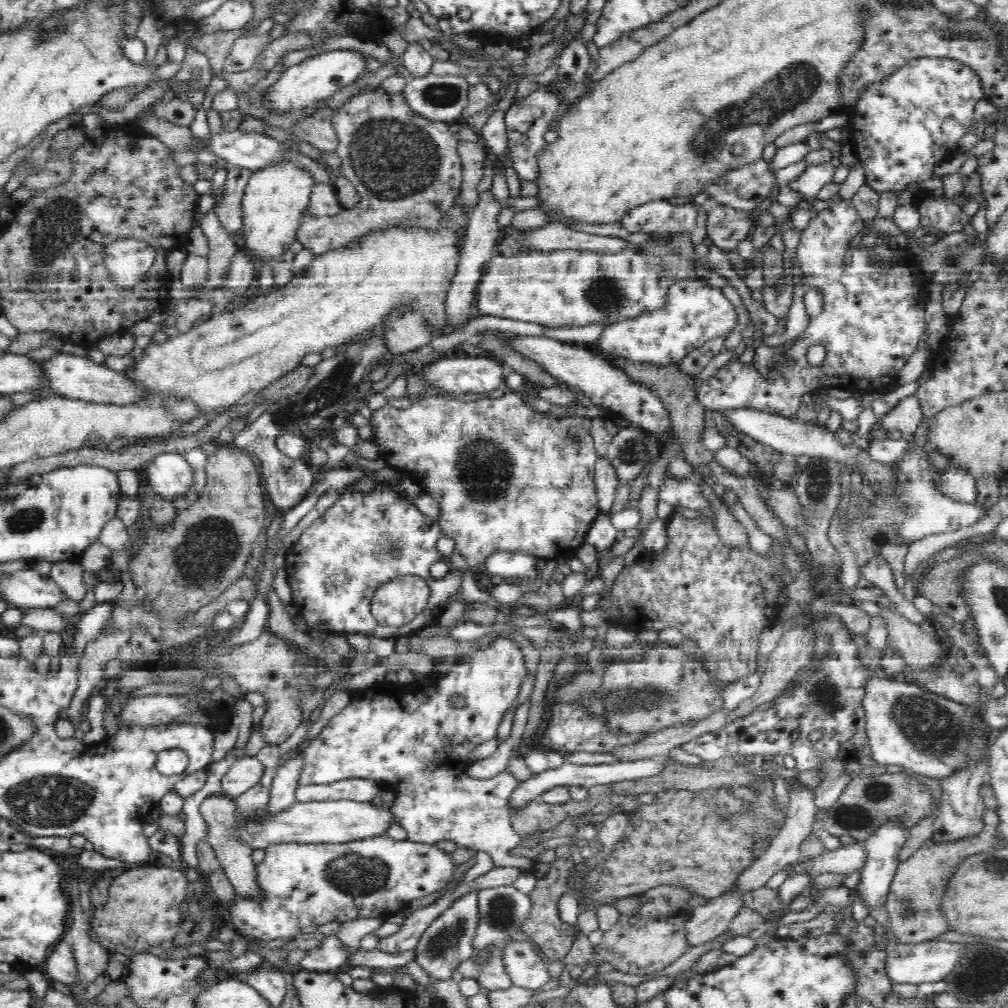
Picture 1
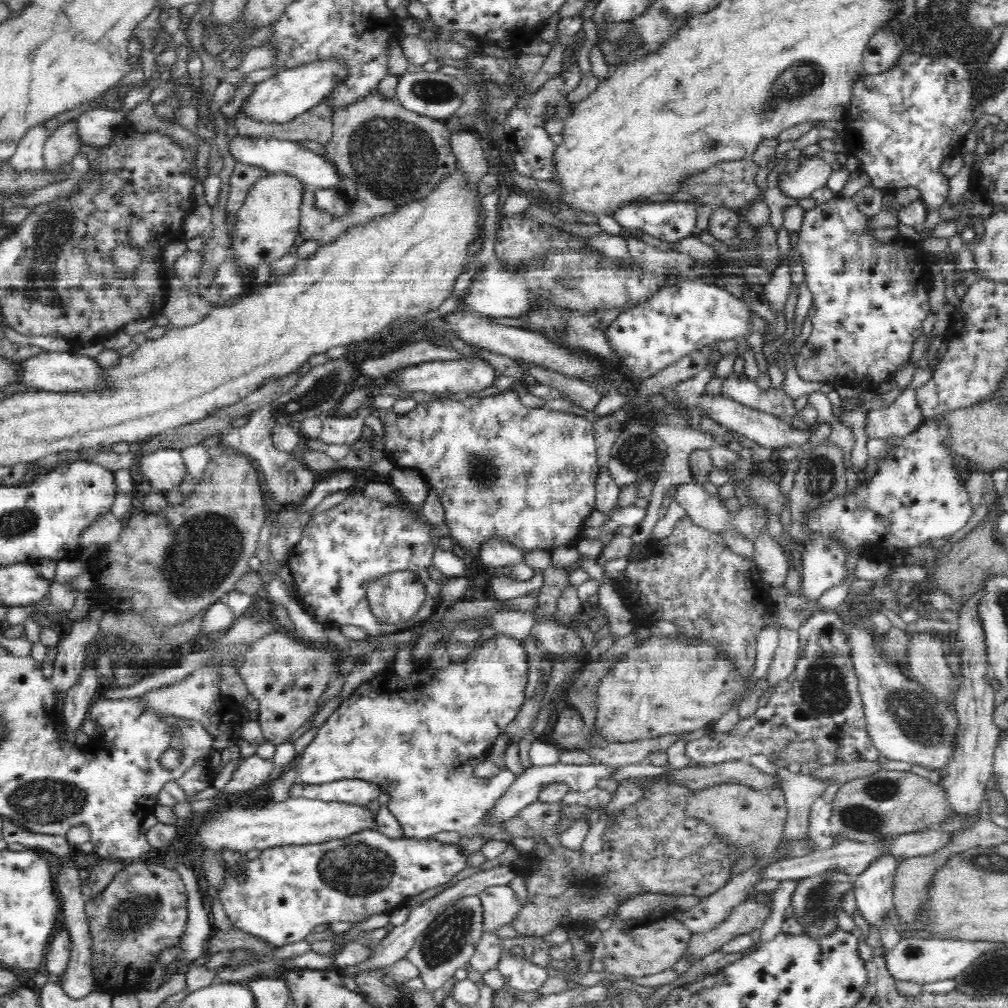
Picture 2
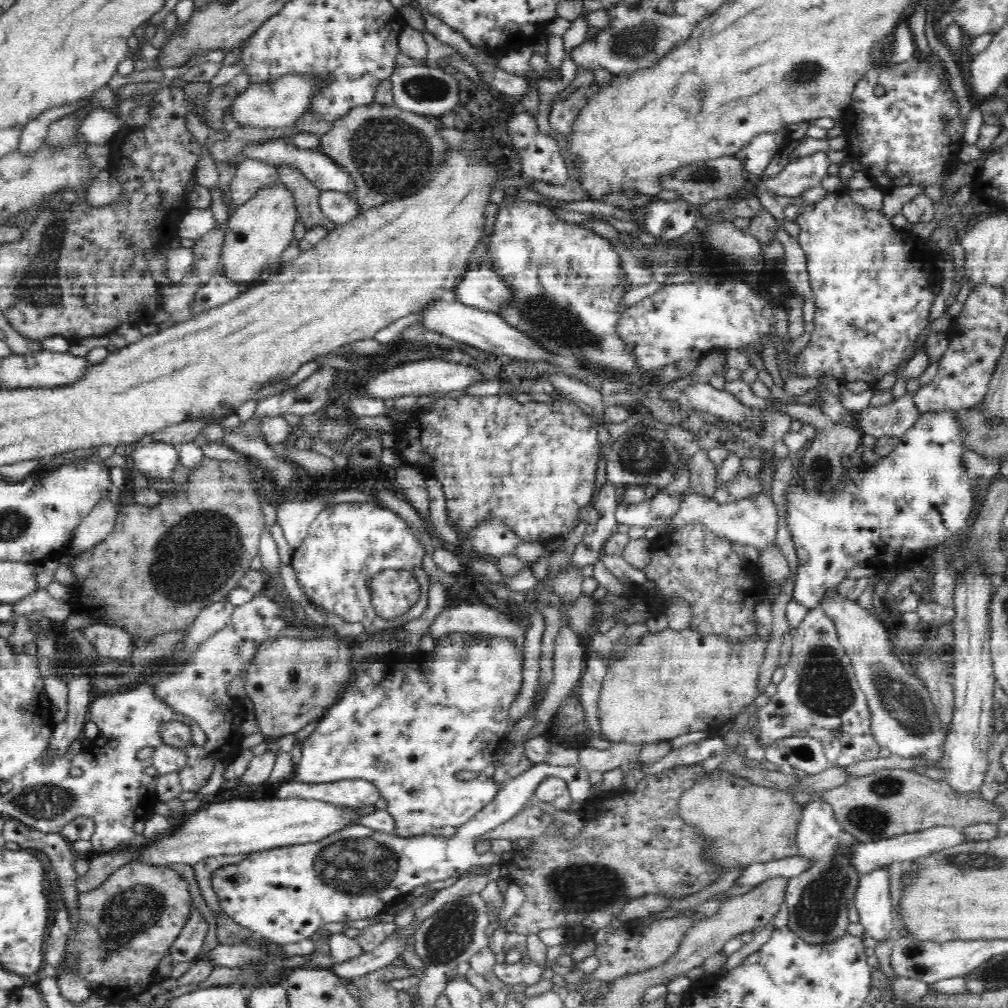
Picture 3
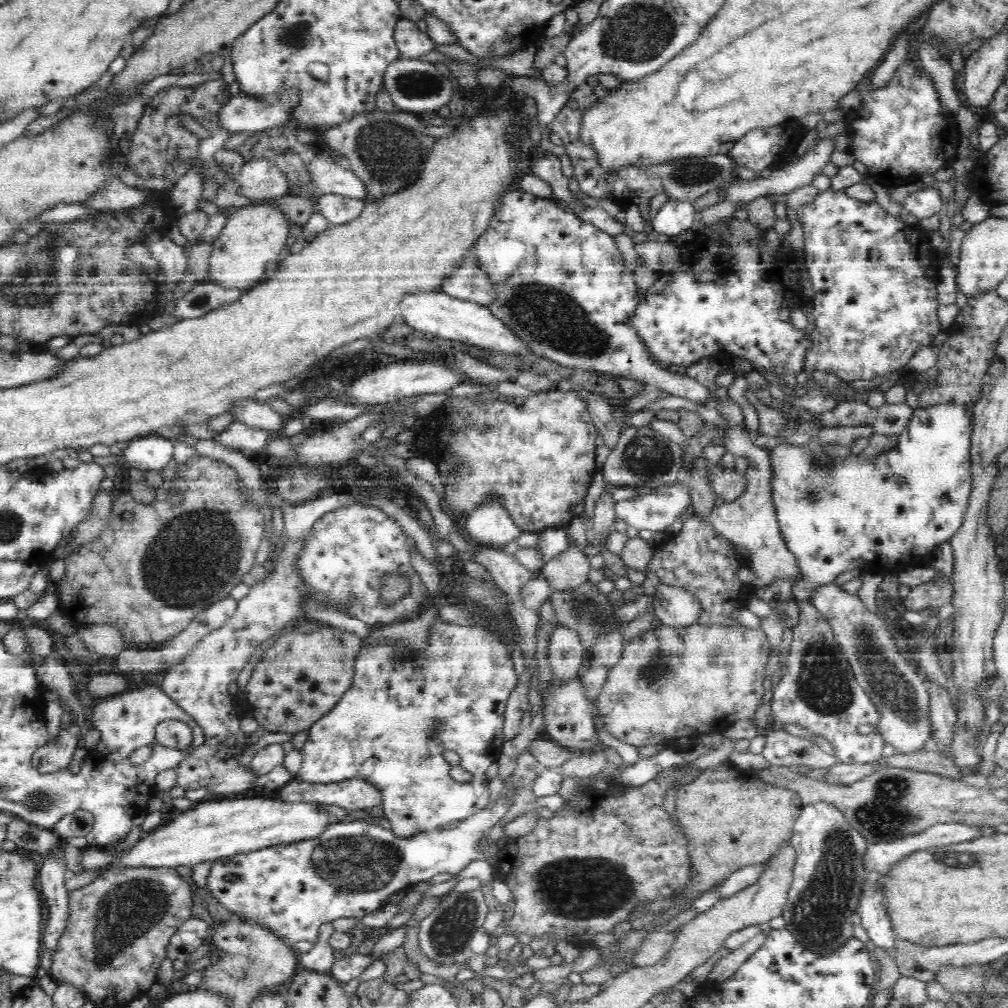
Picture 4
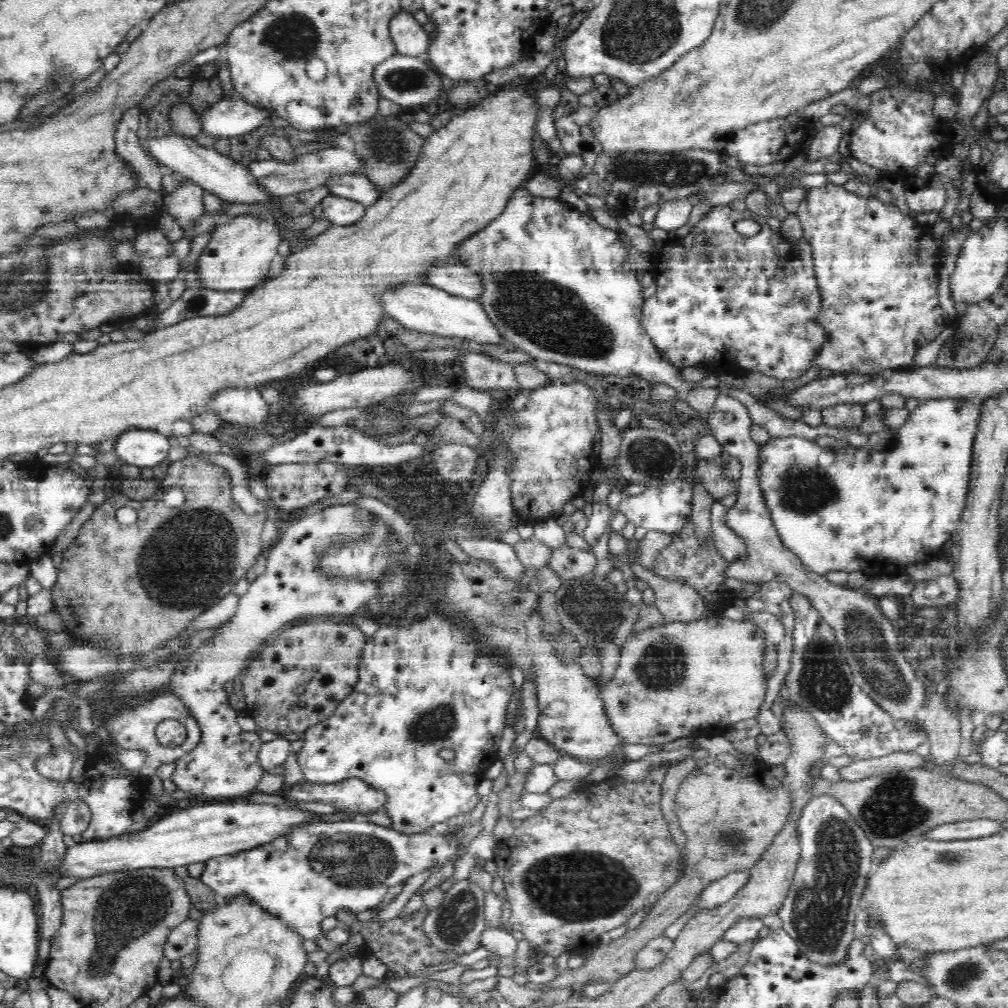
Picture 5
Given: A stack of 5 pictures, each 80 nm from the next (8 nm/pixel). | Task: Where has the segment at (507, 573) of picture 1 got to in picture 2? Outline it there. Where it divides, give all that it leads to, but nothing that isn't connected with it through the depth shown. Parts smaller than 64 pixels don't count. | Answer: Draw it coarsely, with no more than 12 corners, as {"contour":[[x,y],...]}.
{"contour":[[490,541],[479,558],[492,574],[526,563],[524,552]]}

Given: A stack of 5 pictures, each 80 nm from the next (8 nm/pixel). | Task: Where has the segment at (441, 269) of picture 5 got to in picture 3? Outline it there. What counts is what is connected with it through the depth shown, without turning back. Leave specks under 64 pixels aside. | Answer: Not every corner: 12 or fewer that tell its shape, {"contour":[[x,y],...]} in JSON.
{"contour":[[490,260],[470,261],[453,290],[483,313],[504,314],[516,287]]}

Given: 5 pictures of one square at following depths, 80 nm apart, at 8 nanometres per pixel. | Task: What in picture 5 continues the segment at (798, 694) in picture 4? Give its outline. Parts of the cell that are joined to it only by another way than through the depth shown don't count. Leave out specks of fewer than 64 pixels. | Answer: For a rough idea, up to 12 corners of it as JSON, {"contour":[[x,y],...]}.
{"contour":[[793,593],[780,688],[854,761],[928,743],[856,685],[833,628]]}

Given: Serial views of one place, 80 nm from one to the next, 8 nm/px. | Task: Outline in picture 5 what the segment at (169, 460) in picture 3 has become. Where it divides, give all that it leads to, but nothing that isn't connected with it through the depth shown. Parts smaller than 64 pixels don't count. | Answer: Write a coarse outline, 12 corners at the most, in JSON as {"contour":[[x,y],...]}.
{"contour":[[157,431],[118,438],[118,459],[153,468],[168,459],[169,438]]}

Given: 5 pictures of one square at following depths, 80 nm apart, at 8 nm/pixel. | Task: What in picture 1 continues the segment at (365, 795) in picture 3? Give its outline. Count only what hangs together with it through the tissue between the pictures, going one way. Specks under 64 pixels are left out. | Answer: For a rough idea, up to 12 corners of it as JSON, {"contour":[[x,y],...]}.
{"contour":[[350,777],[297,786],[297,802],[371,802],[380,784]]}

